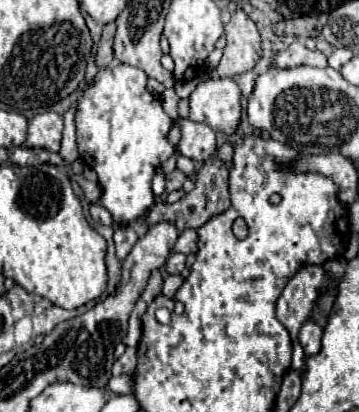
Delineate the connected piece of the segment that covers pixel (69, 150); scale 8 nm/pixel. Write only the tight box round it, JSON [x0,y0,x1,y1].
[60,102,78,164]

